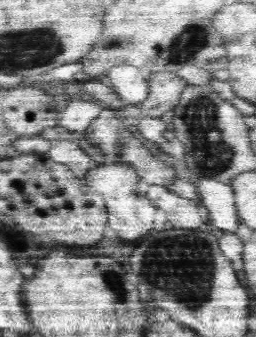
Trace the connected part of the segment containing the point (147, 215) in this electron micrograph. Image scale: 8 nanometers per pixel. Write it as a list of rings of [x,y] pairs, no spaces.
[[[108,165],[108,167],[98,167],[98,169],[91,168],[83,179],[88,187],[103,195],[109,213],[108,227],[116,231],[118,238],[126,241],[138,241],[154,231],[156,207],[152,207],[152,204],[148,203],[148,198],[138,191],[137,185],[140,179],[136,175],[134,167]]]

